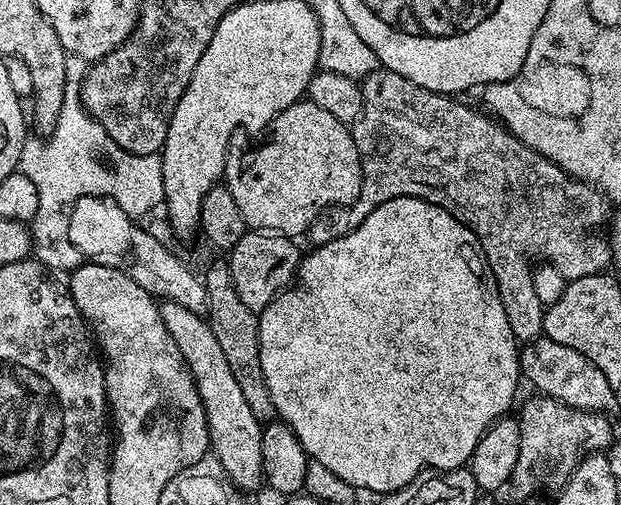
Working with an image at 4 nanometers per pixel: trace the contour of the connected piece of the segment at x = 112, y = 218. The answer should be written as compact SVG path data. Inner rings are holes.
M86 195L77 199L68 221L69 246L75 247L83 260L96 265L108 265L108 269L120 269L136 285L140 285L149 295L161 297L174 303L190 303L192 313L205 316L210 310L205 282L190 272L185 261L173 255L156 236L142 228L139 220L132 218L116 201L103 195Z

